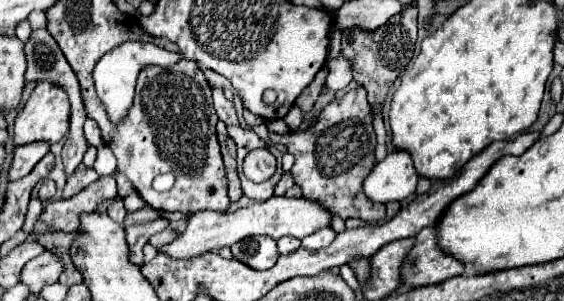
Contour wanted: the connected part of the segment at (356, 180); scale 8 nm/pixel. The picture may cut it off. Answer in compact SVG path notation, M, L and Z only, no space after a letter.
M357 87L345 93L341 99L331 101L321 111L321 117L313 127L284 135L268 131L268 135L273 143L285 145L287 151L295 155L291 175L303 189L303 197L321 201L341 219L359 217L365 223L381 223L385 219L385 205L377 205L365 199L361 189L363 179L375 165L373 113L367 101L367 91L363 87Z

